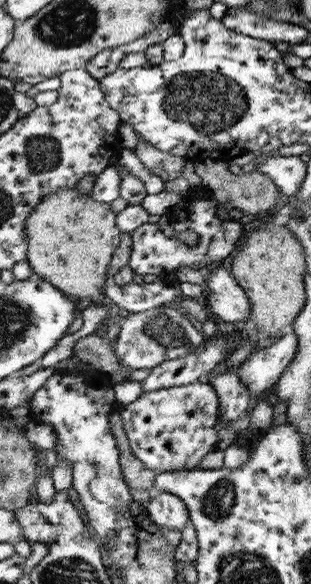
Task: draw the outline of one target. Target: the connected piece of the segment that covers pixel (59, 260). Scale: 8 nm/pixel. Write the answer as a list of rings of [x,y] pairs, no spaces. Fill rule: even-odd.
[[[64,187],[44,197],[27,222],[27,235],[28,260],[36,273],[76,300],[114,306],[106,292],[107,276],[124,232],[111,203],[99,201],[93,194],[82,194],[75,187]]]

